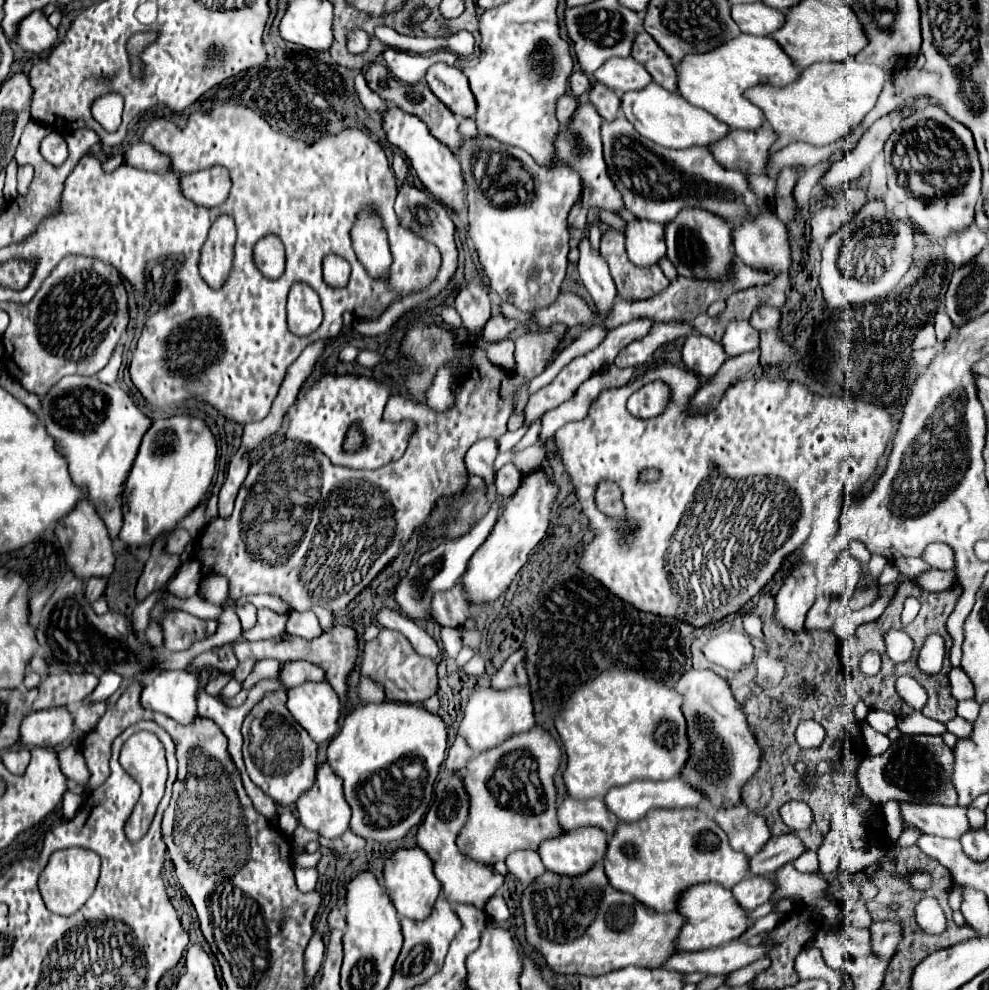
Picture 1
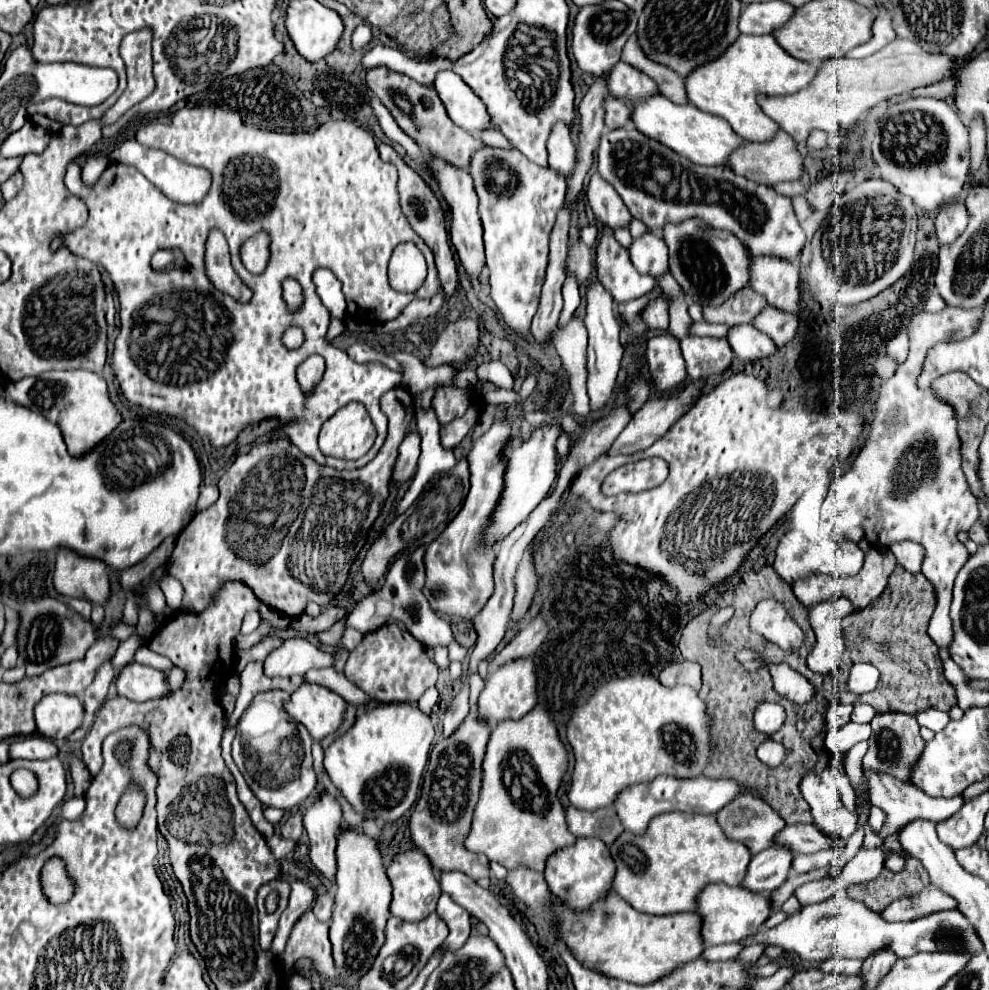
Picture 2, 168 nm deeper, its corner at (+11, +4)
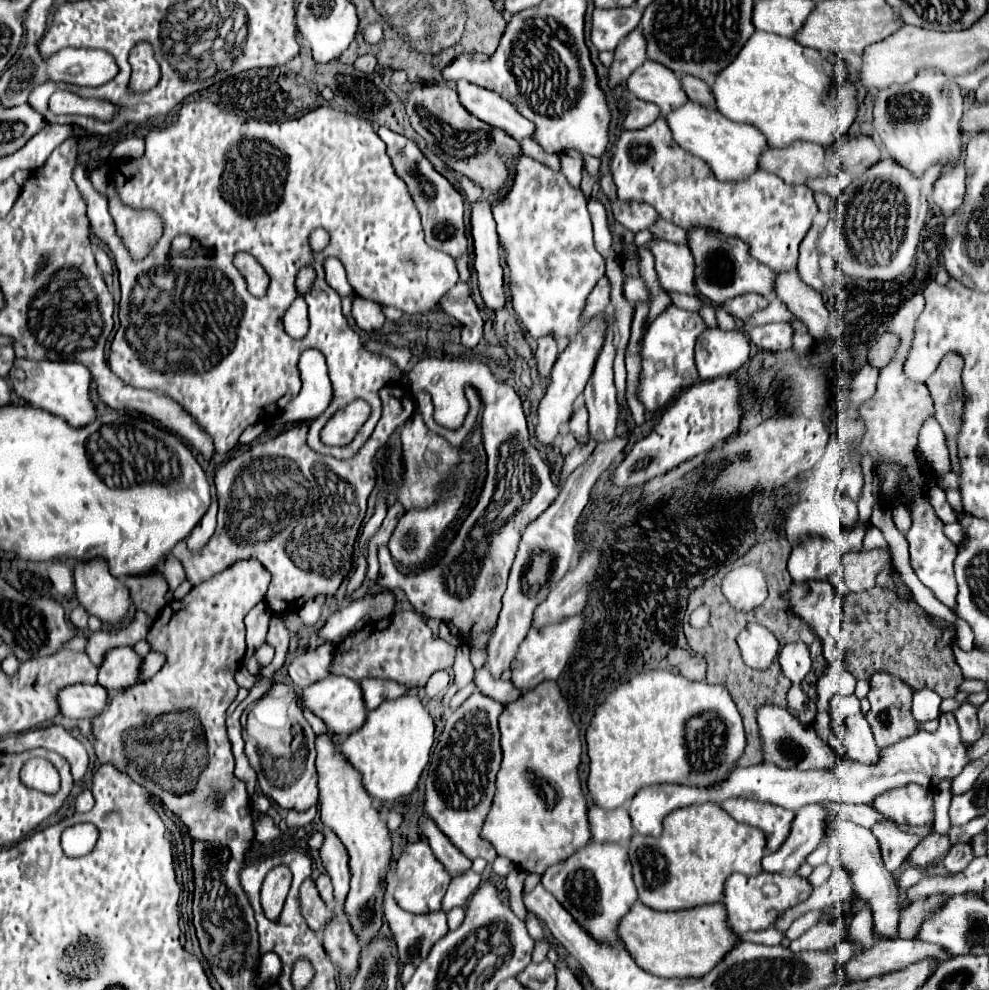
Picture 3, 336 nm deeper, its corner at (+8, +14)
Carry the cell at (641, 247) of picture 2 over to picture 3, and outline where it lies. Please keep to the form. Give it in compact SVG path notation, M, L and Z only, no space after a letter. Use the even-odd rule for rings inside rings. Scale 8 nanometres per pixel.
M652 238L646 250L654 254L660 286L672 292L694 294L694 260L686 244Z

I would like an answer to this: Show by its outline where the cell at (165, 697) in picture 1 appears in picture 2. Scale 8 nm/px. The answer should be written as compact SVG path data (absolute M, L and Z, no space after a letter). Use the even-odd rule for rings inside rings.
M129 662L117 674L117 680L115 680L117 694L127 698L127 700L133 700L133 702L145 702L145 700L161 698L167 694L163 674L165 672L155 670L151 666Z

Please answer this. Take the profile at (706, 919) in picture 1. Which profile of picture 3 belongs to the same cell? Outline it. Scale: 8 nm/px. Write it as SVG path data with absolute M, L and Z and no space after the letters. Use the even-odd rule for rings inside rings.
M732 874L724 882L724 906L728 912L728 926L734 934L744 934L750 930L764 930L768 928L778 914L782 914L786 908L804 902L810 896L812 888L806 878L800 876L780 876L780 874L758 874L758 876L742 876Z

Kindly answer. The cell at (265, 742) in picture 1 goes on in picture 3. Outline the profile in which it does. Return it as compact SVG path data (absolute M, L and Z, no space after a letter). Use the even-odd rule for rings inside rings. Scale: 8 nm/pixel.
M274 682L268 692L258 698L246 716L244 742L250 766L258 774L260 790L280 808L304 812L318 802L318 770L316 770L316 736L298 706L300 690Z

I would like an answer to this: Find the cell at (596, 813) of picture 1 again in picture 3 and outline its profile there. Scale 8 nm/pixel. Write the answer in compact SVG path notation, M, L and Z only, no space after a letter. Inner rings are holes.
M594 804L588 808L588 822L590 822L592 840L596 840L596 842L628 844L634 834L626 806L614 808L614 810L604 810Z

